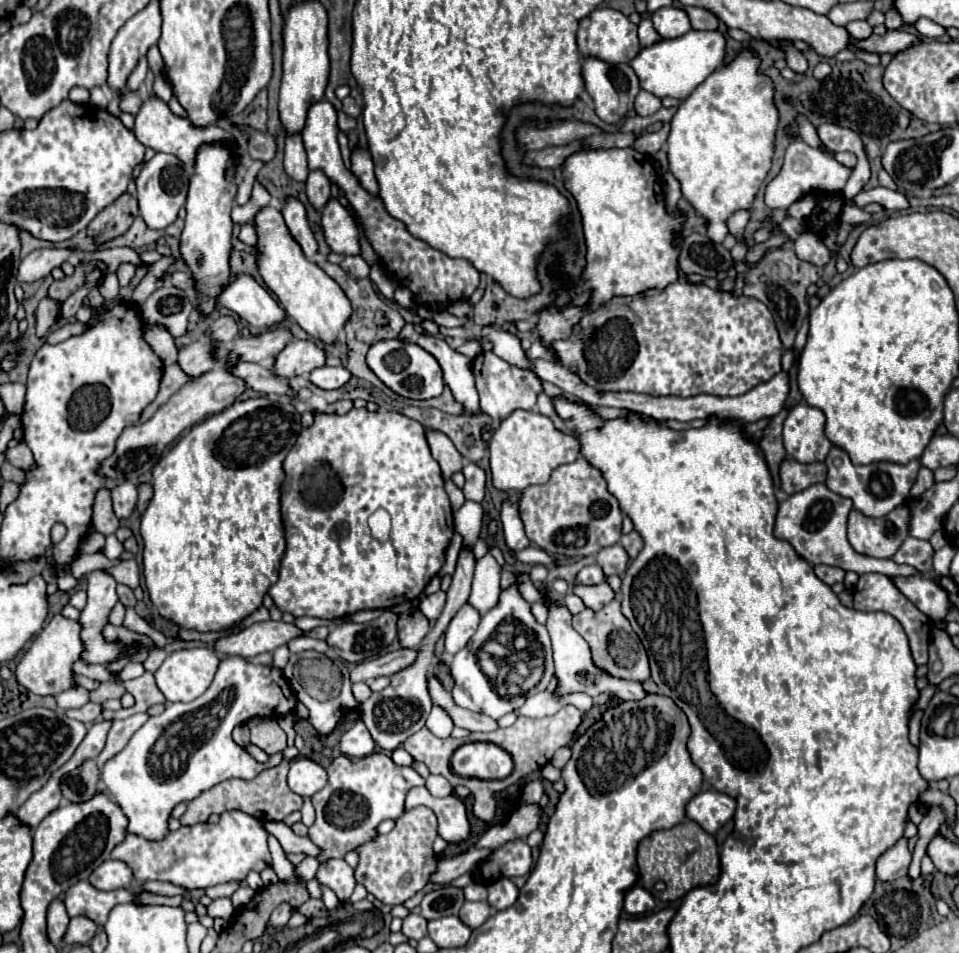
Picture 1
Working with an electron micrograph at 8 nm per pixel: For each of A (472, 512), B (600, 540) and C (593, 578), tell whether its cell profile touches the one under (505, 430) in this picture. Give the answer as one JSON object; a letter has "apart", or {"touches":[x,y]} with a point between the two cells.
{"A":"apart","B":{"touches":[550,474]},"C":"apart"}

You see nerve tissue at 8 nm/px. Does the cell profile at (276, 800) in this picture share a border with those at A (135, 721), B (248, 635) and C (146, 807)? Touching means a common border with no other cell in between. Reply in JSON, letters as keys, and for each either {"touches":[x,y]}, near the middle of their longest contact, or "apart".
{"A":"apart","B":"apart","C":{"touches":[234,778]}}

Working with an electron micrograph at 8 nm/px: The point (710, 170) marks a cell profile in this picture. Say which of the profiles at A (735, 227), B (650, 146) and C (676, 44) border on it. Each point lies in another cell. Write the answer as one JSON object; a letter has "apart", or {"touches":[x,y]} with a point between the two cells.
{"A":{"touches":[731,215]},"B":{"touches":[668,134]},"C":{"touches":[699,84]}}

